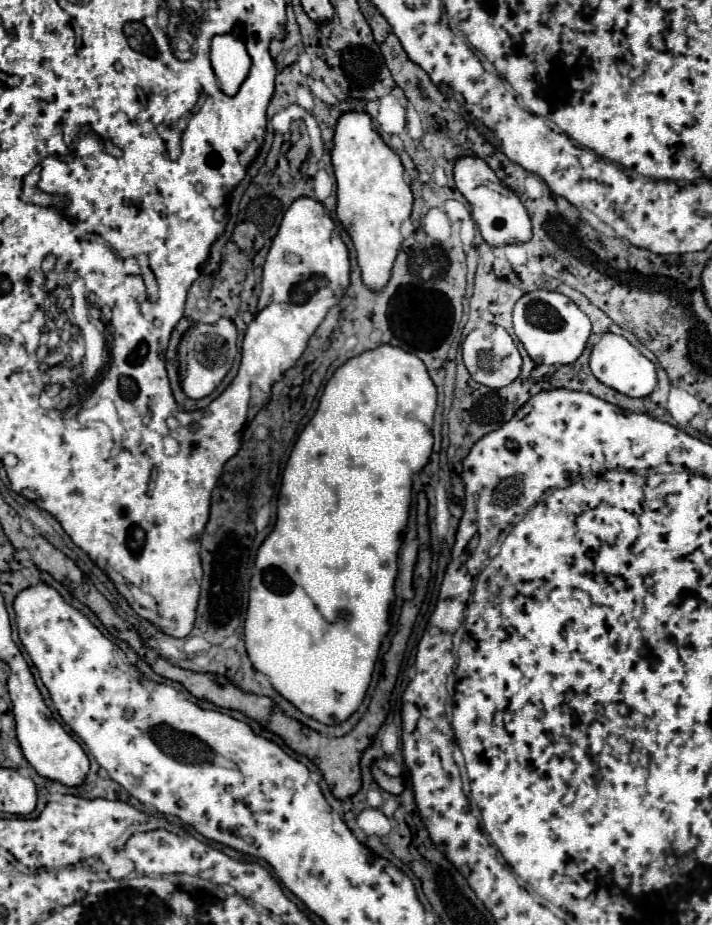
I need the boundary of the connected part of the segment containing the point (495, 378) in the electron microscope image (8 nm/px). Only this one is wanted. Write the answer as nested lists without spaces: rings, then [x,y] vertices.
[[[484,325],[468,333],[468,337],[462,343],[462,357],[470,377],[492,389],[510,385],[520,375],[520,367],[522,367],[522,357],[516,343],[508,335],[508,331],[500,325]]]

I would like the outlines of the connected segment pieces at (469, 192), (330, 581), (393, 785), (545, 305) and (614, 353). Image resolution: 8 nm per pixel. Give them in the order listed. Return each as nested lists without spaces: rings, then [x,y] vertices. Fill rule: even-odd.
[[[462,155],[456,159],[454,165],[454,181],[458,191],[466,197],[470,203],[472,219],[478,223],[480,233],[488,245],[506,245],[506,243],[524,243],[530,239],[530,217],[522,205],[522,201],[516,197],[512,189],[508,189],[496,173],[488,167],[488,163],[476,155]]]
[[[384,343],[376,349],[368,349],[362,355],[348,359],[344,365],[340,365],[334,371],[334,375],[324,387],[314,417],[298,435],[290,459],[284,467],[282,487],[278,495],[276,525],[256,553],[256,571],[250,579],[250,601],[248,601],[246,621],[244,621],[244,642],[254,669],[268,675],[272,687],[282,697],[286,697],[294,707],[298,707],[302,713],[314,717],[324,725],[338,725],[358,709],[370,685],[380,641],[390,627],[388,615],[390,615],[390,603],[394,599],[394,579],[398,573],[396,561],[402,543],[402,529],[406,527],[408,513],[410,513],[412,477],[428,463],[428,457],[432,453],[432,443],[434,443],[432,419],[436,411],[437,397],[437,389],[426,371],[424,361],[418,355],[412,355],[410,351],[404,351],[402,347],[390,343]]]
[[[376,763],[372,765],[372,777],[374,777],[374,781],[376,781],[384,791],[388,791],[388,793],[392,793],[392,795],[400,795],[400,793],[404,791],[402,777],[390,777],[390,775],[386,775],[380,767],[376,767]]]
[[[536,289],[522,295],[514,305],[514,333],[536,363],[568,365],[574,363],[590,337],[588,317],[562,293]]]
[[[604,333],[600,335],[598,343],[594,343],[590,353],[590,369],[598,381],[602,381],[606,387],[628,395],[628,397],[646,397],[656,387],[656,369],[650,359],[646,359],[632,343],[628,343],[622,335]]]

